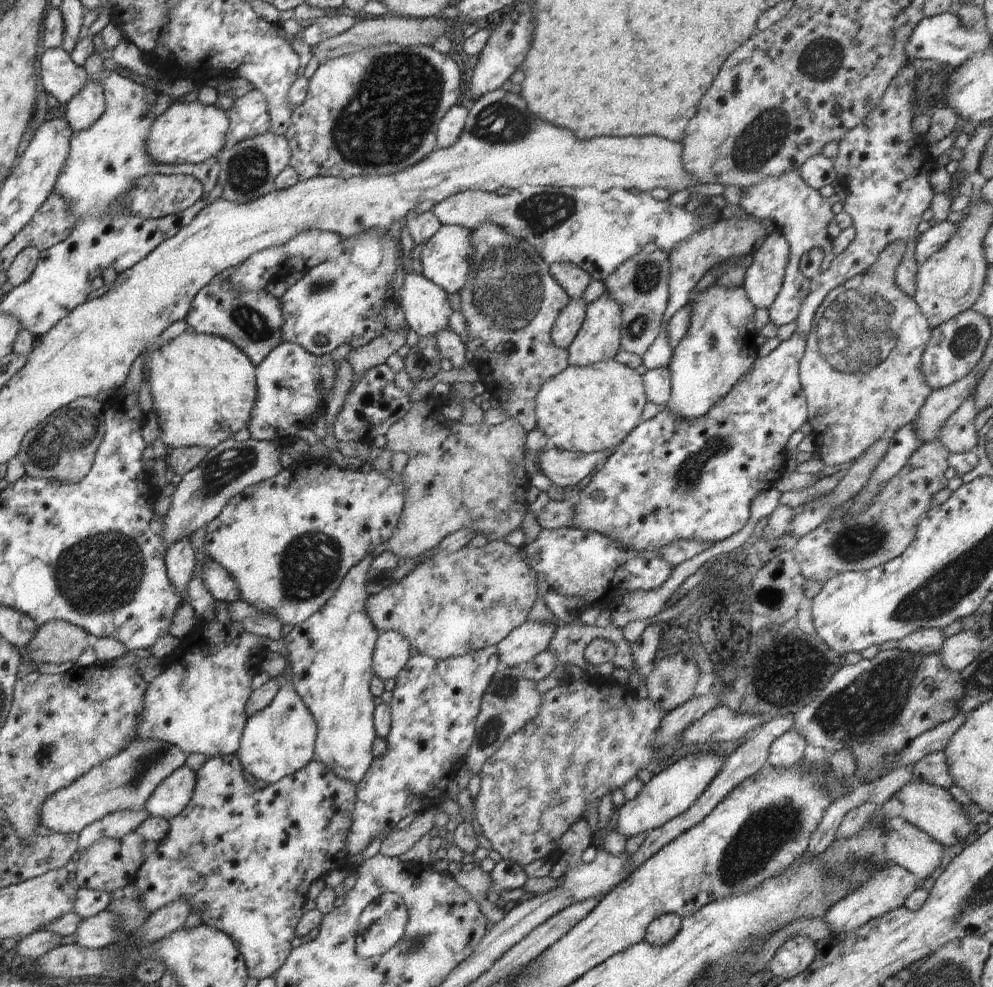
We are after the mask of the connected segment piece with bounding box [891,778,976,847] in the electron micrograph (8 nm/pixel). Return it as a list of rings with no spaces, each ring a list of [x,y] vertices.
[[[913,778],[892,796],[902,804],[902,816],[908,823],[926,832],[930,838],[944,847],[954,846],[974,831],[970,818],[966,816],[962,805],[944,788],[939,788],[921,779]]]

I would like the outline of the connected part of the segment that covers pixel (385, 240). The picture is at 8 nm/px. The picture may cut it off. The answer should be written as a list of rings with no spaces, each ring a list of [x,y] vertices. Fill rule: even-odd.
[[[370,228],[366,232],[360,232],[358,236],[342,240],[340,246],[329,252],[322,264],[312,268],[301,280],[288,288],[286,294],[278,298],[284,318],[282,342],[298,344],[308,353],[323,356],[331,354],[341,344],[359,348],[379,338],[387,330],[382,308],[385,303],[393,300],[388,297],[386,290],[394,280],[398,264],[404,263],[402,257],[398,256],[398,242],[392,238],[390,231]]]

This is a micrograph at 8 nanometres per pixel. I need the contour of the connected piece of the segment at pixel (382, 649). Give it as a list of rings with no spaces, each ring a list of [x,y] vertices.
[[[380,631],[372,658],[375,676],[382,681],[395,680],[398,672],[406,666],[411,648],[409,641],[400,632]]]

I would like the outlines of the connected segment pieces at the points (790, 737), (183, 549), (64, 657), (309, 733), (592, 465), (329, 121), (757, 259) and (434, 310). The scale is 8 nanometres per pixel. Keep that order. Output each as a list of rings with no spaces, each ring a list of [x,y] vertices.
[[[795,731],[782,734],[770,746],[767,763],[776,770],[784,770],[804,760],[804,750],[808,742]]]
[[[182,538],[182,540],[174,542],[165,553],[168,580],[176,588],[176,592],[180,594],[182,603],[188,602],[188,582],[194,576],[195,556],[189,538]]]
[[[50,620],[38,626],[32,642],[24,649],[34,664],[62,664],[75,661],[88,648],[88,633],[62,620]]]
[[[289,661],[286,662],[283,675],[288,678],[288,682],[279,689],[270,706],[248,717],[240,748],[236,752],[247,778],[264,782],[266,785],[274,784],[298,772],[315,759],[314,748],[318,730],[314,718],[296,693],[292,681],[292,665]]]
[[[620,444],[591,454],[552,448],[540,454],[538,467],[553,484],[568,488],[568,486],[576,486],[590,474],[593,475],[598,463],[616,452],[617,448],[620,448]]]
[[[395,43],[382,44],[382,46],[369,47],[350,55],[343,55],[339,58],[329,59],[324,63],[320,63],[318,70],[314,72],[314,75],[309,80],[309,90],[304,103],[293,109],[290,126],[284,132],[286,140],[290,144],[290,150],[292,150],[292,159],[289,166],[298,172],[300,181],[320,176],[339,177],[344,178],[344,180],[354,176],[387,176],[414,166],[416,162],[424,160],[424,156],[430,156],[434,150],[439,149],[436,142],[439,120],[444,117],[444,114],[452,106],[458,105],[461,95],[460,80],[462,80],[462,74],[458,64],[450,56],[440,54],[440,52],[433,50],[432,47],[425,45],[408,47]]]
[[[776,229],[753,255],[754,260],[746,271],[743,288],[755,308],[768,309],[782,289],[790,248]]]
[[[411,272],[406,274],[399,294],[398,300],[394,301],[402,308],[407,326],[419,337],[436,336],[449,328],[453,311],[442,288]]]

